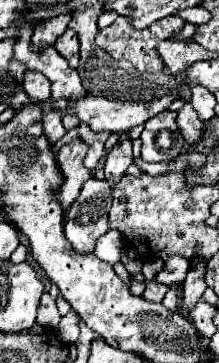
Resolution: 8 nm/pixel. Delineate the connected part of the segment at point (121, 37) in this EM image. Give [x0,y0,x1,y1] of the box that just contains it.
[97,16,185,72]

